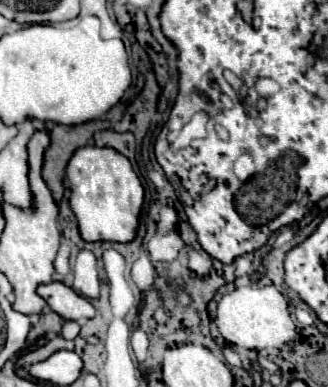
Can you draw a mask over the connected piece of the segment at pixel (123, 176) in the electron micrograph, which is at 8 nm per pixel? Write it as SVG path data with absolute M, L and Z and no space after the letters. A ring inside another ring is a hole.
M96 146L80 147L66 167L66 177L72 183L70 207L84 241L130 243L136 239L138 217L144 205L144 187L124 155Z

